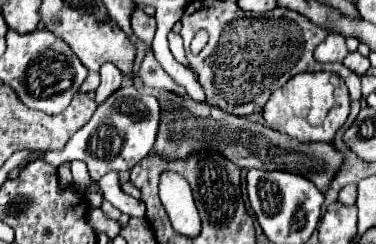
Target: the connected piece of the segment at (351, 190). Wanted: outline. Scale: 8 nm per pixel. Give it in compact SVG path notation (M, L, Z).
M346 185L346 187L342 187L338 201L340 201L342 205L354 205L354 203L356 203L356 185Z

